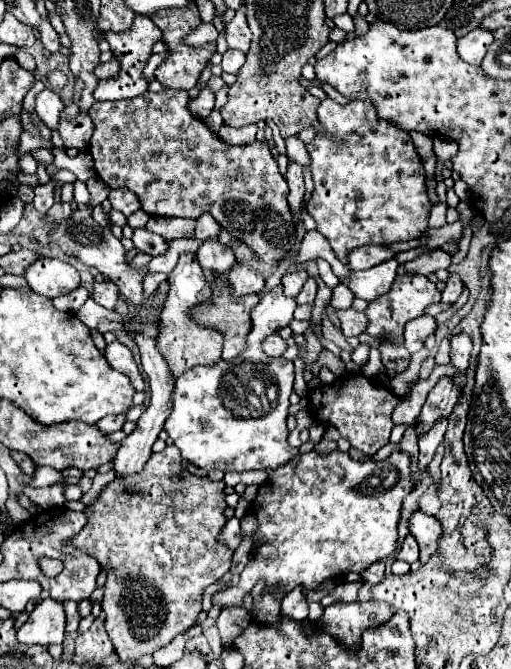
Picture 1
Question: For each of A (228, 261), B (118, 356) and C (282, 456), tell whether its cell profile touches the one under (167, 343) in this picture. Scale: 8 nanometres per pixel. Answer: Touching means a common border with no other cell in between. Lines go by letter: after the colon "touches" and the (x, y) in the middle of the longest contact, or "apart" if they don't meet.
A: touches (201, 267)
B: apart
C: touches (198, 365)

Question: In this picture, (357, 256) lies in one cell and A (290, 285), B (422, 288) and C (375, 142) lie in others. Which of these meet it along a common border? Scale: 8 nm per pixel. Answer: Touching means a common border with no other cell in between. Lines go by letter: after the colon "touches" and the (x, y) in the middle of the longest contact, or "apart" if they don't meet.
A: apart
B: apart
C: touches (364, 246)

